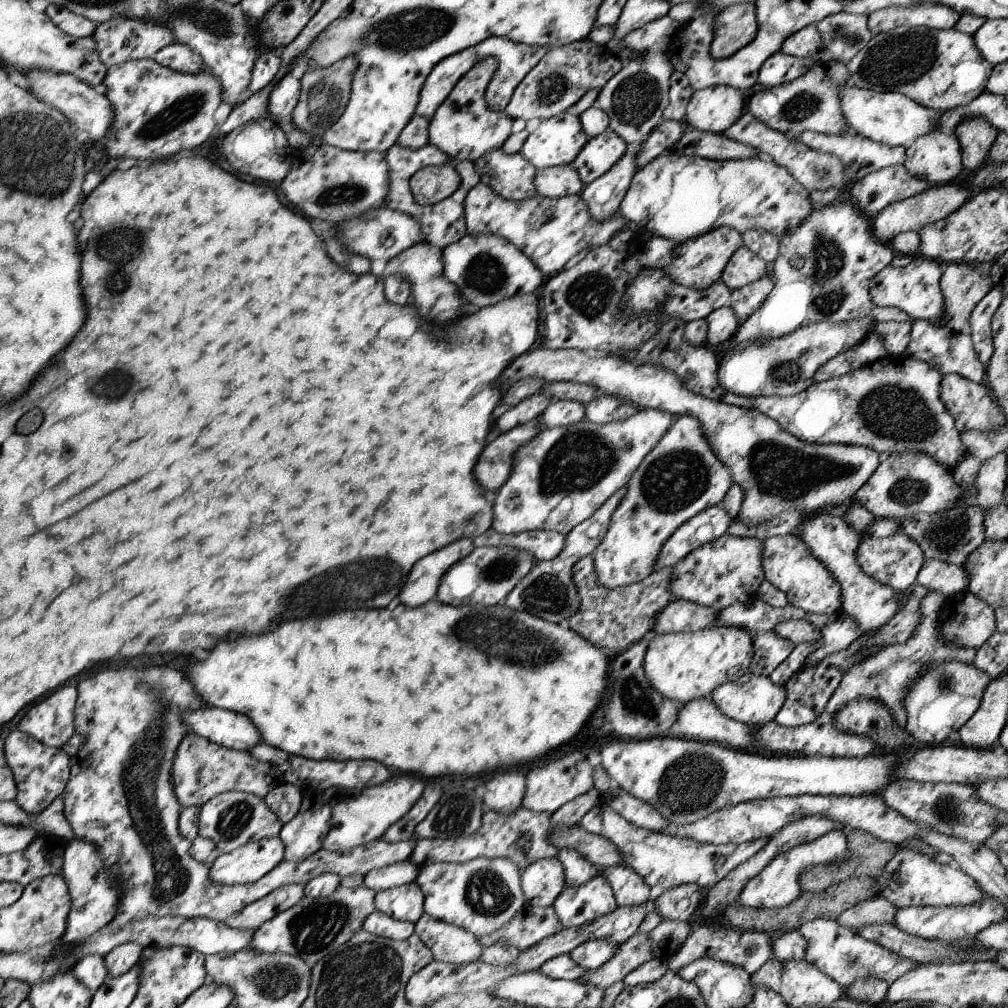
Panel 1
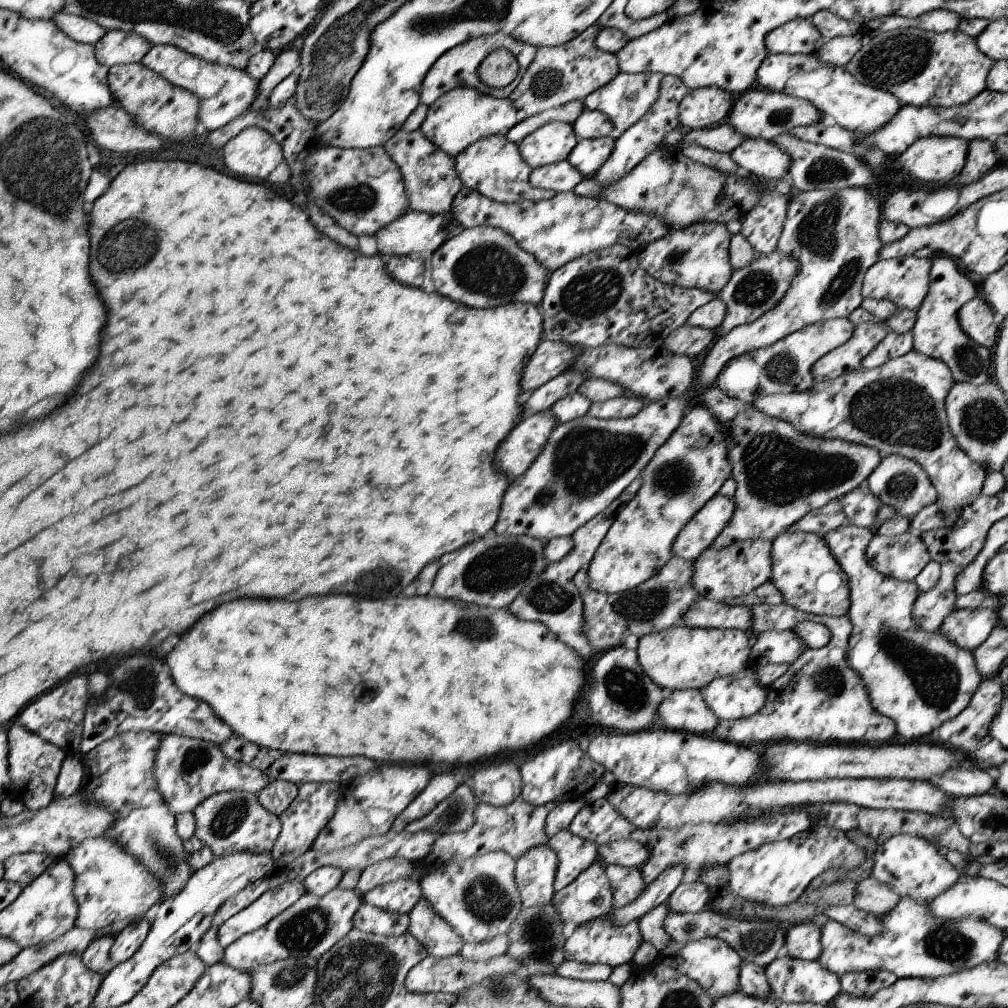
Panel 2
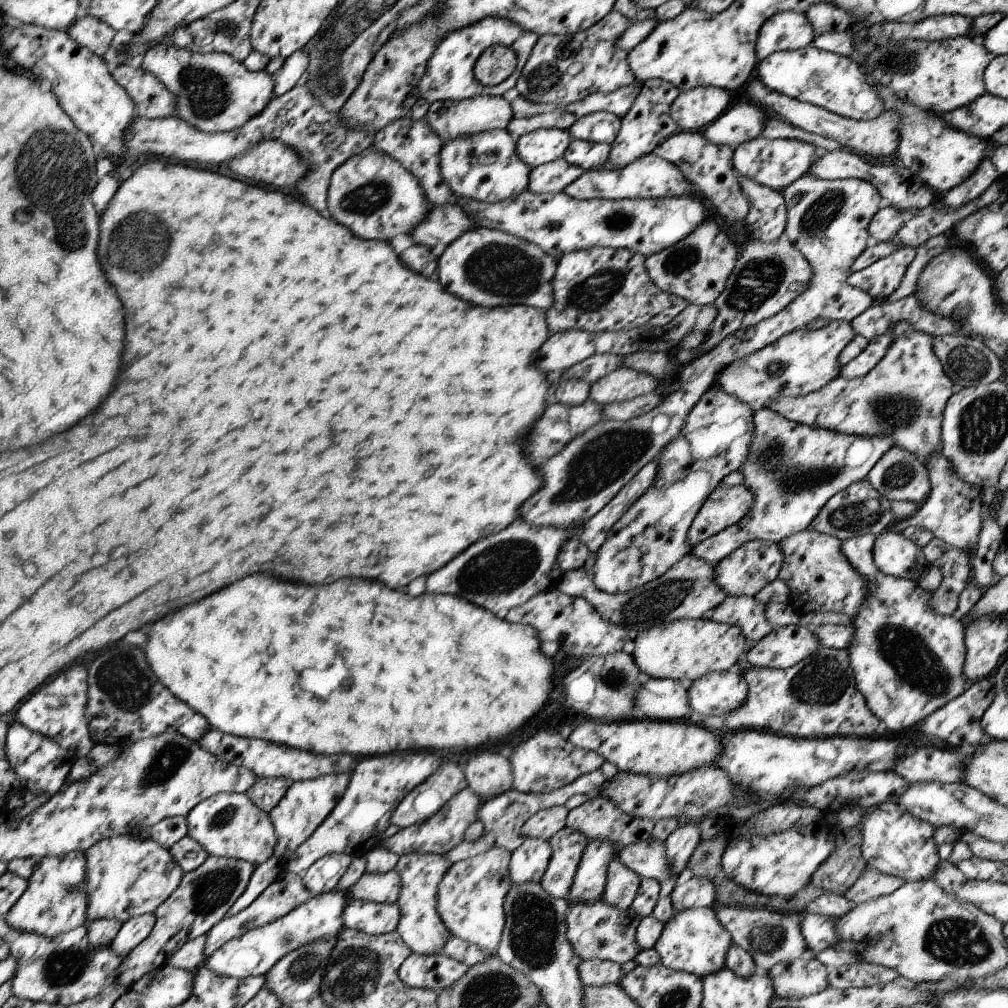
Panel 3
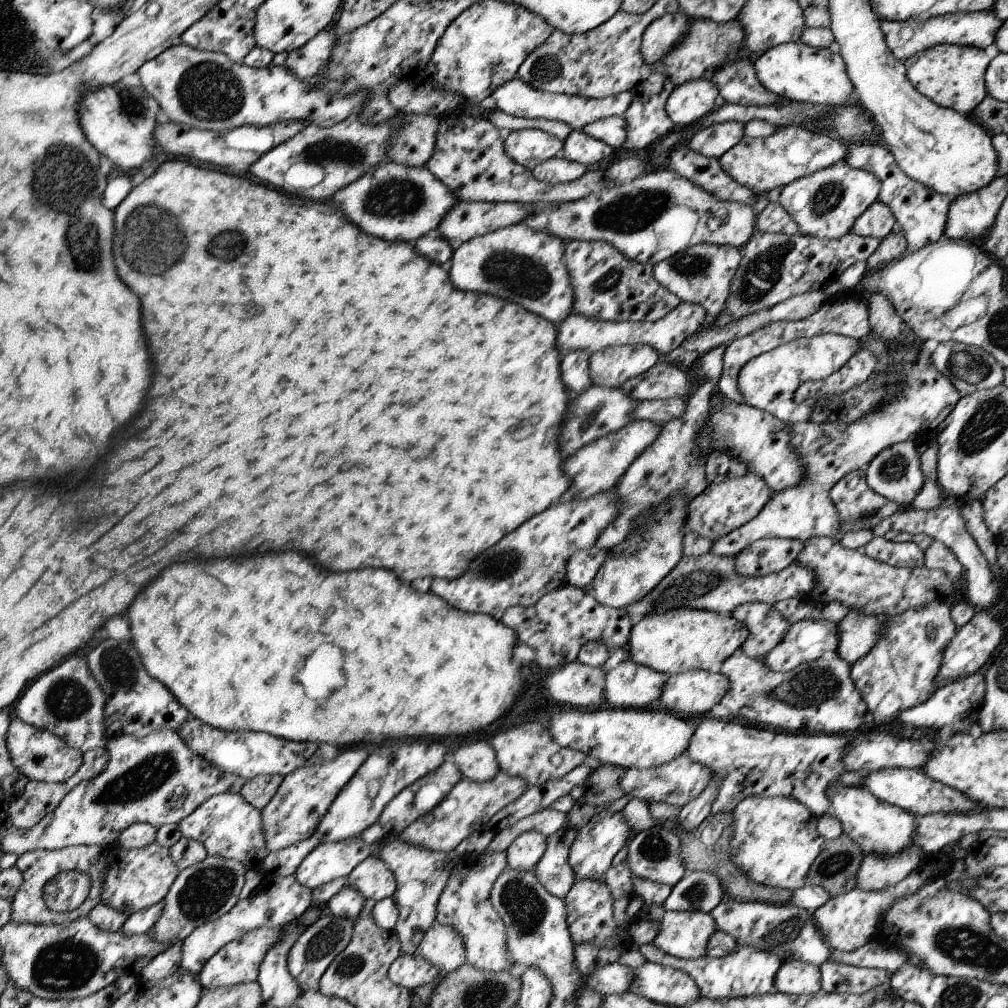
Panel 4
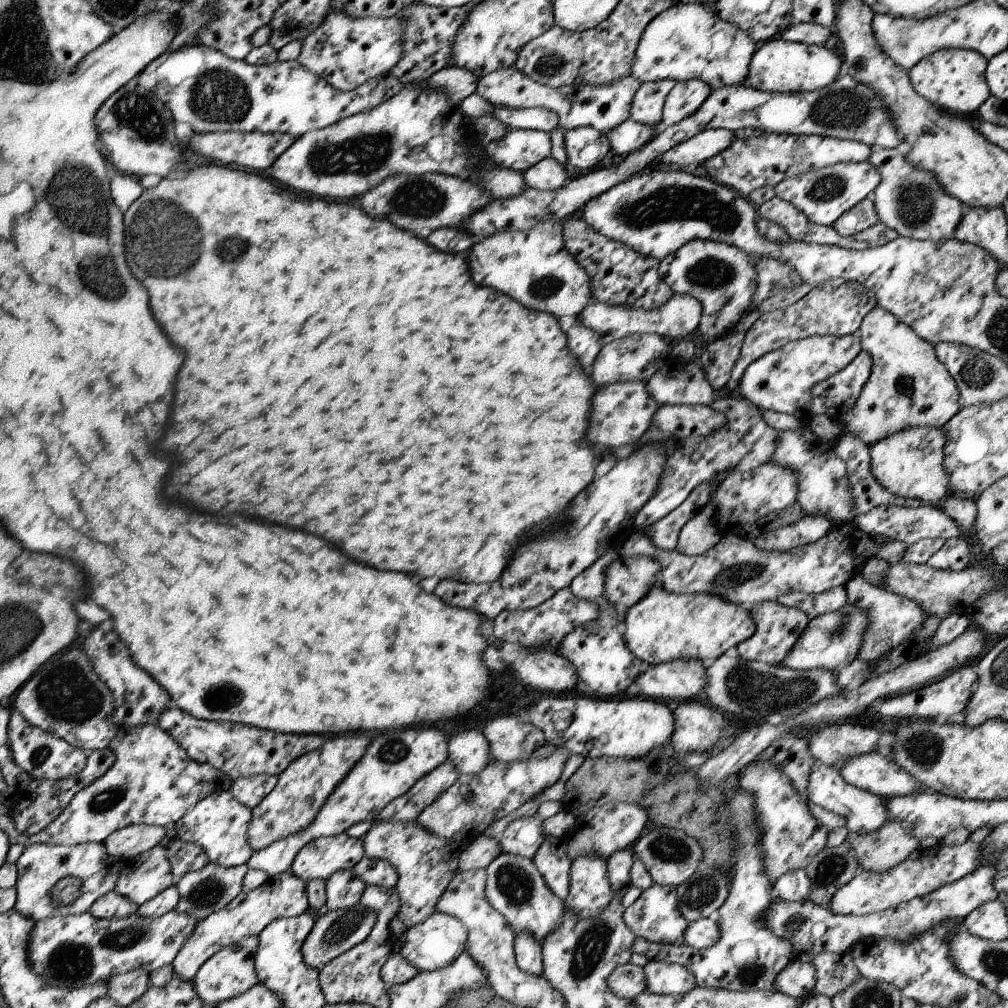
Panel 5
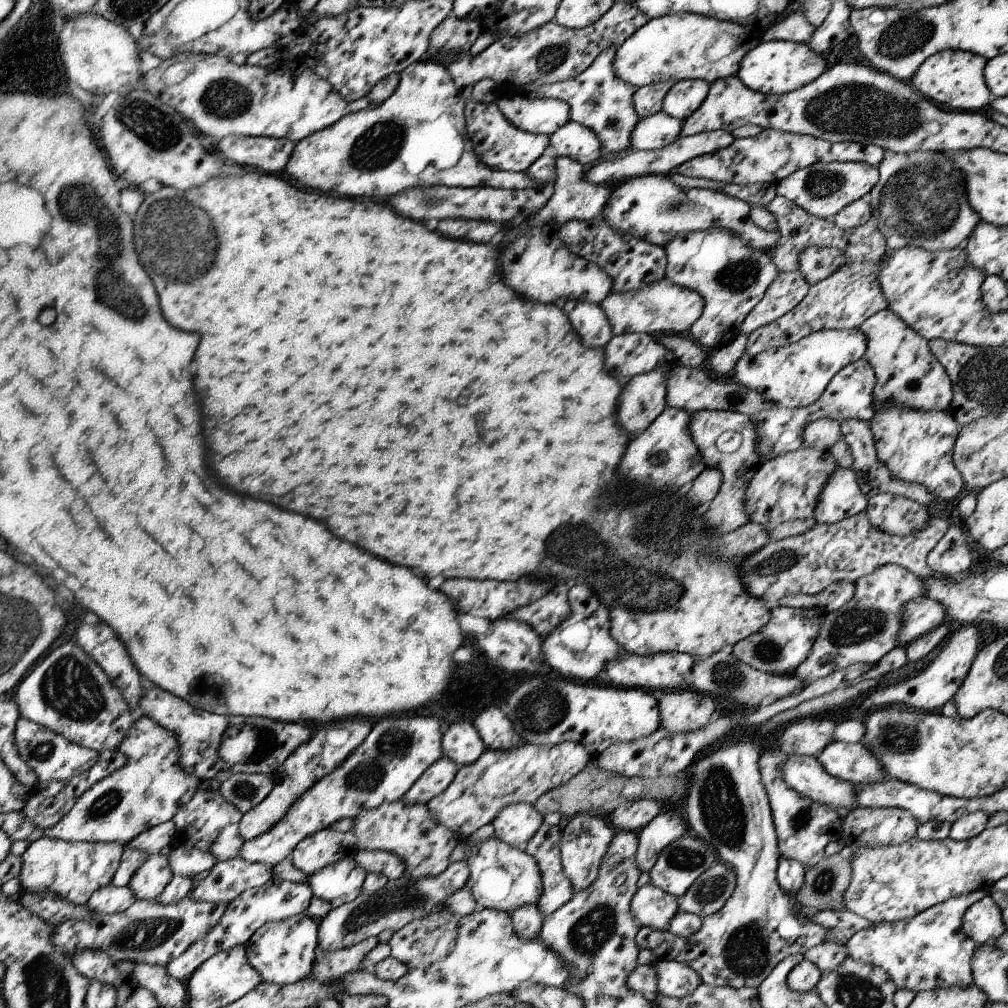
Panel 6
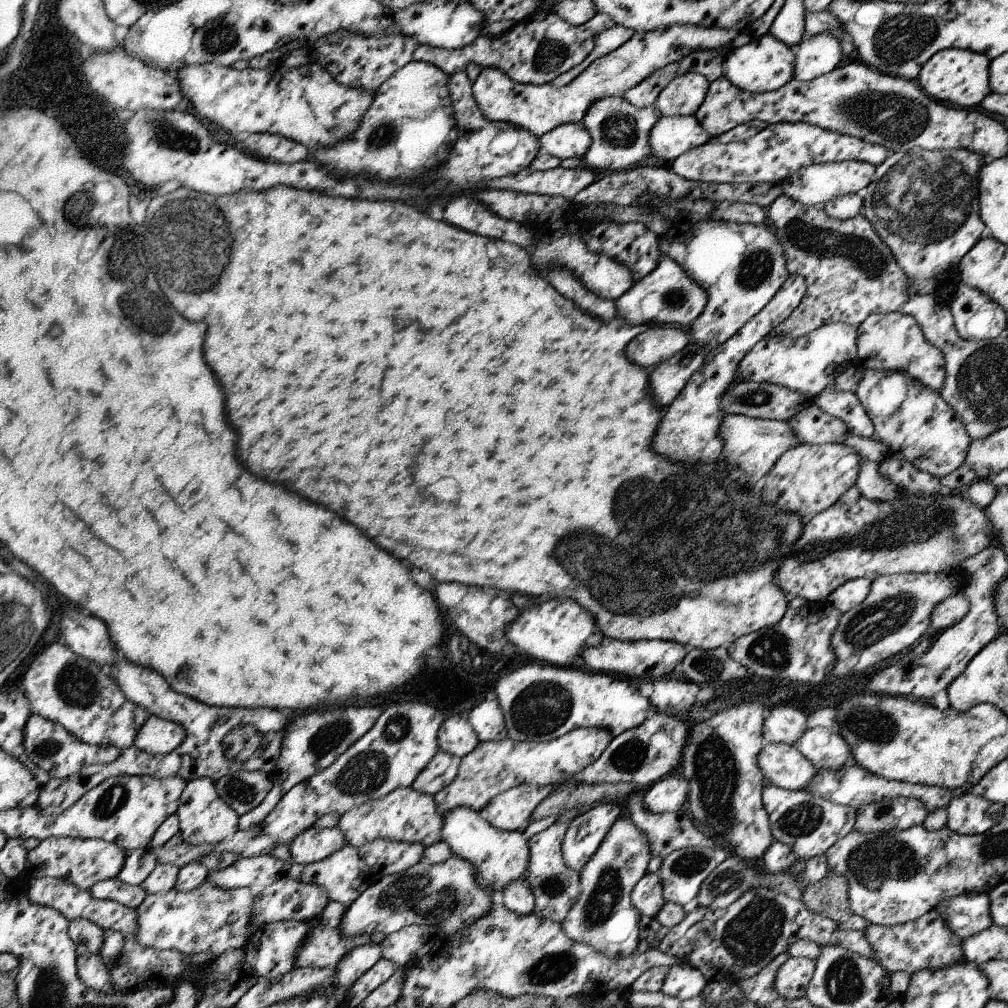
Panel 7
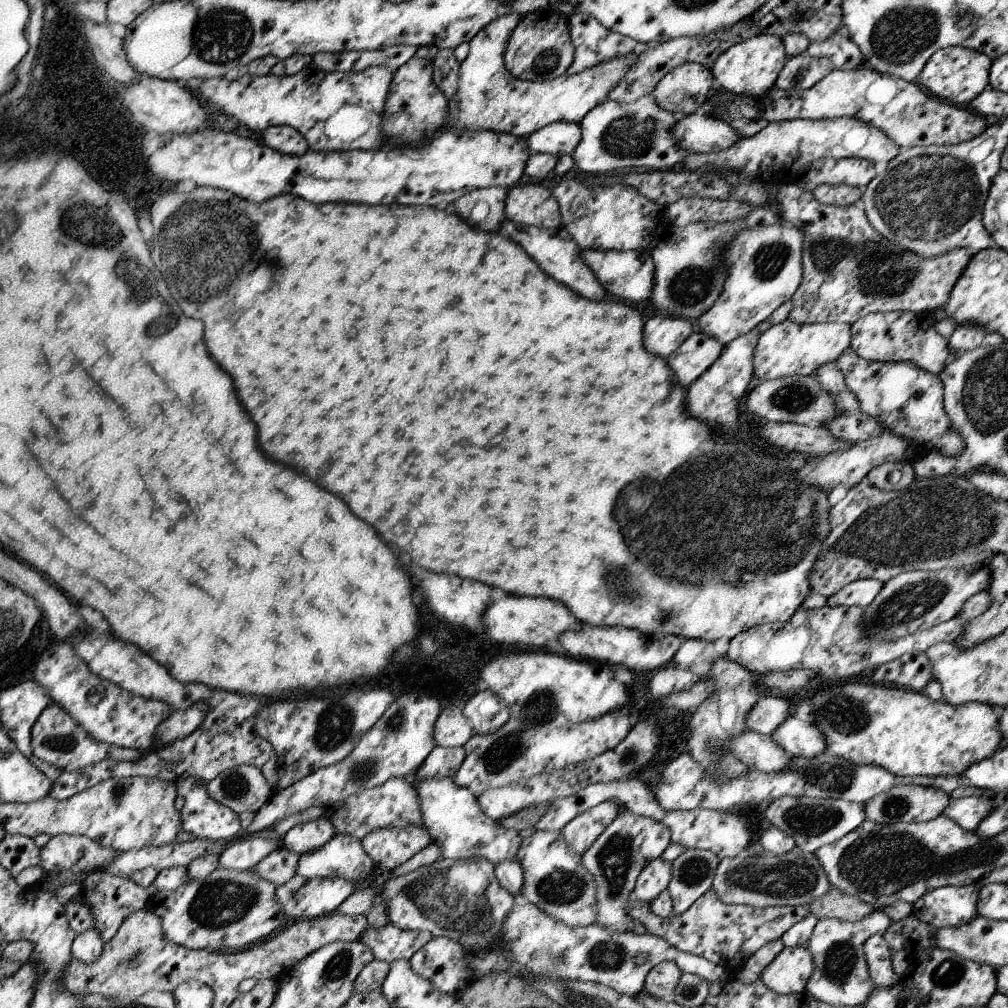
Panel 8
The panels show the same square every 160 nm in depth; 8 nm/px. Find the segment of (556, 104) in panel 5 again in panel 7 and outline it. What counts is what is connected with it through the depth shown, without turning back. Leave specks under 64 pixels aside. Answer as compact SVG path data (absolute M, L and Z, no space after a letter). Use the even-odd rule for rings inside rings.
M614 25L607 31L601 32L596 37L594 50L578 66L571 68L563 75L557 76L550 84L553 87L564 87L567 81L574 79L577 74L586 70L596 59L602 58L622 46L629 38L632 38L634 33L635 30L620 25ZM605 96L596 99L586 111L581 124L591 134L591 145L585 153L584 166L608 172L628 170L654 162L649 145L650 130L660 117L654 114L655 105L638 108L624 97Z

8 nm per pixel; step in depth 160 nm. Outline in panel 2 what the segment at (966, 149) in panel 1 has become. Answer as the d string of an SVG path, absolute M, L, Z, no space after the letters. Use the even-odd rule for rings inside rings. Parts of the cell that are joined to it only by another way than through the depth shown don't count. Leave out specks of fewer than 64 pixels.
M986 139L971 140L969 141L964 168L957 176L956 182L959 185L976 182L1000 162L1001 158L997 154L995 145L992 142Z

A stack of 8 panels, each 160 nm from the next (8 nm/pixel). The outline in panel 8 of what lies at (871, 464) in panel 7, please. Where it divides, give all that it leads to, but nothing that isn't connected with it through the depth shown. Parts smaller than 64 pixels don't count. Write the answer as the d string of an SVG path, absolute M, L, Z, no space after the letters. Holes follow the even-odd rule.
M885 462L868 471L866 482L881 491L902 491L915 480L912 462Z

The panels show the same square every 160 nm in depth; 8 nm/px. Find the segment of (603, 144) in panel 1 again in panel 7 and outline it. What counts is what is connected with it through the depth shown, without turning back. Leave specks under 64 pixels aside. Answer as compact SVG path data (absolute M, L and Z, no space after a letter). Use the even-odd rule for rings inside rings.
M568 123L553 128L540 138L539 154L563 160L574 156L583 159L591 145L591 134L580 123Z

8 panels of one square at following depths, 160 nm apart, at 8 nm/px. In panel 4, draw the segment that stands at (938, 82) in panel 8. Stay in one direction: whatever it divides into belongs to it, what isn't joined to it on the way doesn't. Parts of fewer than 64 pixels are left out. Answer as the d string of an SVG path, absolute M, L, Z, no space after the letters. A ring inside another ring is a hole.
M936 45L928 50L920 51L906 63L906 78L920 94L932 102L967 116L988 95L985 72L990 61L990 56L985 49L971 46Z

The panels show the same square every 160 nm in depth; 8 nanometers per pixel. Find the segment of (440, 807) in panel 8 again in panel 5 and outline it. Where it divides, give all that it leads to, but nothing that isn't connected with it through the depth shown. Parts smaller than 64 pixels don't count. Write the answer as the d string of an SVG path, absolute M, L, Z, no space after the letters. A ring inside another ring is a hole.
M501 852L486 868L485 897L500 914L505 916L516 935L526 933L534 941L544 940L560 928L565 915L565 901L544 884L541 872L533 859Z

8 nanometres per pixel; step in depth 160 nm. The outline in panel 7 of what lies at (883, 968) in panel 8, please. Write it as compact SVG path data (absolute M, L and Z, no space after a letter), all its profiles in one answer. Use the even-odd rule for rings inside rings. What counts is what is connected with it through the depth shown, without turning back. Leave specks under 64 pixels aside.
M764 885L763 887L746 889L730 906L723 909L712 910L698 906L674 928L662 926L656 917L642 916L639 922L639 937L646 940L650 948L677 958L679 963L684 962L697 968L707 982L719 982L726 985L755 977L767 964L770 964L779 954L788 951L798 940L809 940L821 946L834 945L838 947L840 944L845 949L874 959L865 934L854 929L839 932L836 929L838 923L831 918L808 910L804 901L793 899L788 893L784 894Z

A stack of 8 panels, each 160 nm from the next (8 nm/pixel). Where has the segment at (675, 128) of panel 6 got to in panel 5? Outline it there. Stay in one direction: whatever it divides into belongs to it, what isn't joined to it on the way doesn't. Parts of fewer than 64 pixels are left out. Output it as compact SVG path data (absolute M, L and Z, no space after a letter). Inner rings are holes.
M628 118L624 122L621 122L616 128L605 132L605 134L608 137L611 149L614 150L616 154L626 156L632 151L638 150L654 135L658 134L658 132L658 126L651 129L642 123Z

